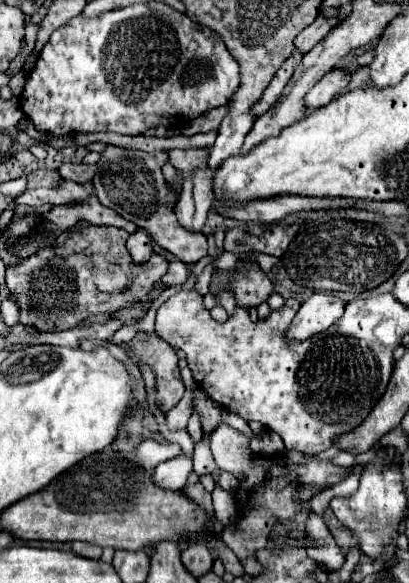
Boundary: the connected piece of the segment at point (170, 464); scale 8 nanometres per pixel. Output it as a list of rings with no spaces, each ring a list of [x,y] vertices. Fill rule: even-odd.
[[[181,453],[179,457],[175,459],[169,459],[169,461],[163,461],[155,467],[153,471],[153,481],[155,485],[163,487],[163,489],[183,489],[189,475],[193,473],[193,461],[191,461],[191,455],[185,455]]]

